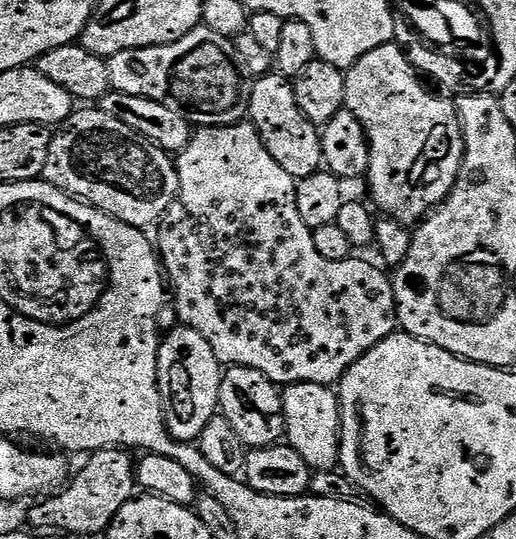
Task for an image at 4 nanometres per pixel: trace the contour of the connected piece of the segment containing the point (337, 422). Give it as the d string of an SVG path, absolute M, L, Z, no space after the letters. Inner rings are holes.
M294 384L283 387L286 442L306 460L312 471L336 470L340 466L342 419L337 391L322 384Z

